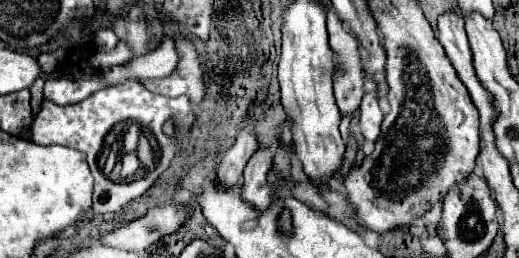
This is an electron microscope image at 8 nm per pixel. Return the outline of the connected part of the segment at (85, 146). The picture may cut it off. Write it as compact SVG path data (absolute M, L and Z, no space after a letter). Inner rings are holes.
M127 81L117 87L107 87L85 101L73 103L73 105L55 105L49 99L43 99L43 107L39 115L35 117L31 131L33 131L33 141L39 145L65 145L73 147L77 151L87 153L87 163L89 169L95 177L95 191L93 191L93 213L107 213L107 211L119 211L133 199L141 197L157 179L159 175L171 165L173 157L181 151L183 141L187 139L187 133L195 121L195 109L197 105L191 103L189 97L163 97L157 93L151 93L145 89L139 81ZM171 121L175 133L165 135L163 125ZM141 125L149 129L149 133L157 141L157 151L155 151L155 167L147 169L141 179L137 177L121 177L123 169L123 157L125 149L121 143L121 137L127 133L129 127Z

